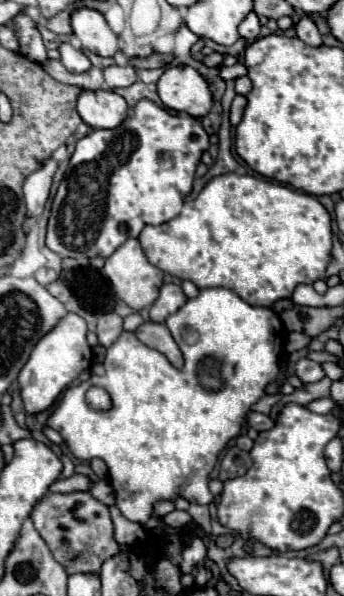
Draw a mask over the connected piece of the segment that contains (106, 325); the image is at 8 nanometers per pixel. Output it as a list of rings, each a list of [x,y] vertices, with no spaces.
[[[107,312],[99,316],[97,322],[97,336],[99,336],[99,344],[101,346],[111,346],[119,334],[123,332],[123,318],[117,312]]]

